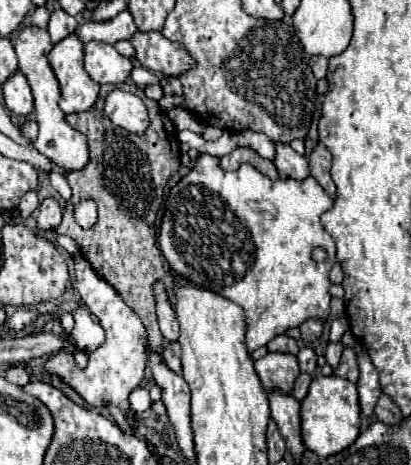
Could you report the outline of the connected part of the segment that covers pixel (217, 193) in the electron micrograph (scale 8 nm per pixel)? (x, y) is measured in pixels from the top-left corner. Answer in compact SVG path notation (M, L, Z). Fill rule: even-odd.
M199 155L193 169L169 191L159 231L159 249L171 273L187 275L193 283L209 287L245 309L247 349L253 353L273 337L283 335L291 327L299 327L307 319L319 319L321 323L329 319L329 271L335 265L335 241L321 225L321 215L329 211L331 205L333 201L311 177L303 181L271 181L249 163L243 163L237 171L223 171L217 157ZM315 247L327 251L323 263L311 259Z

